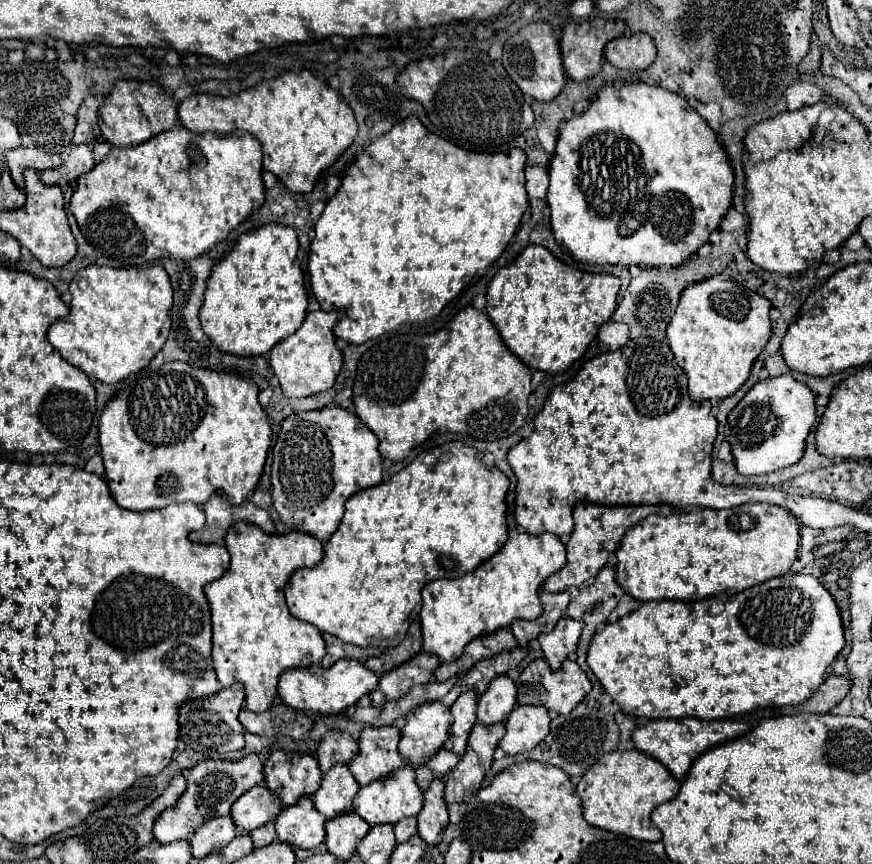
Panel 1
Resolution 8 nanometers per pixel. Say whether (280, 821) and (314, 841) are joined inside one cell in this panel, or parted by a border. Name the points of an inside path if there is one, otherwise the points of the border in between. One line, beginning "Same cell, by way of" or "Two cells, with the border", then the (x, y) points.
Same cell, by way of (300, 822), (310, 841)

